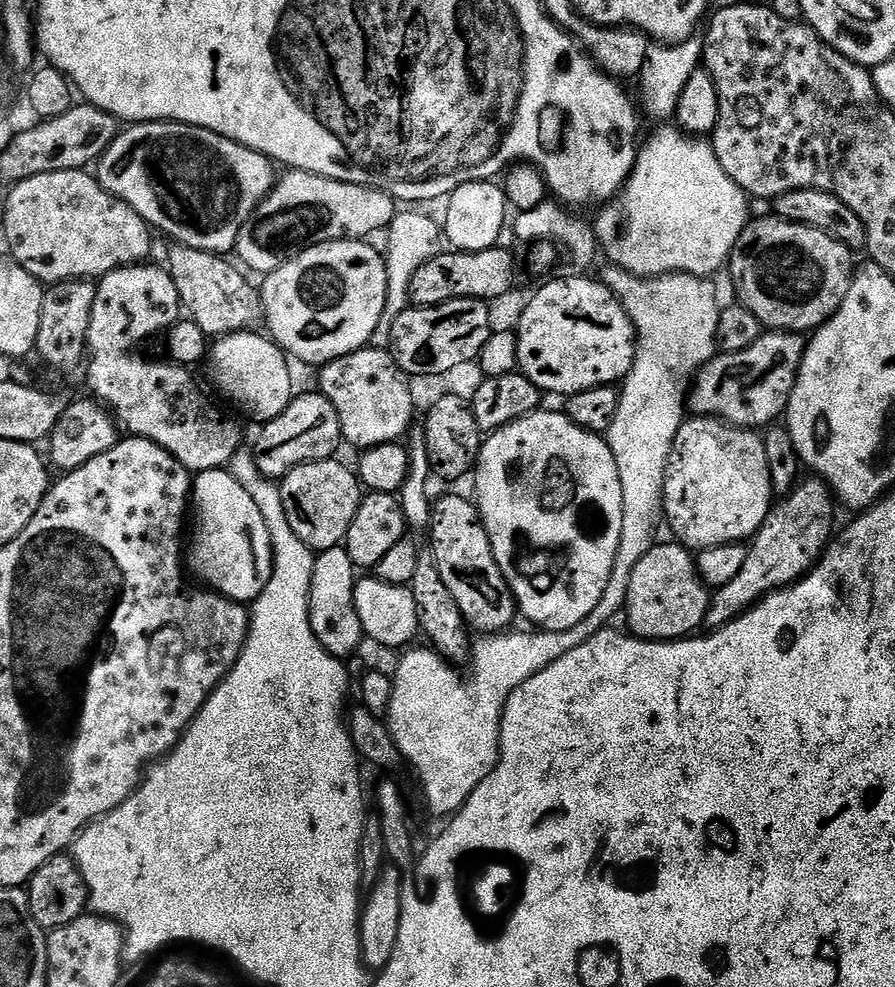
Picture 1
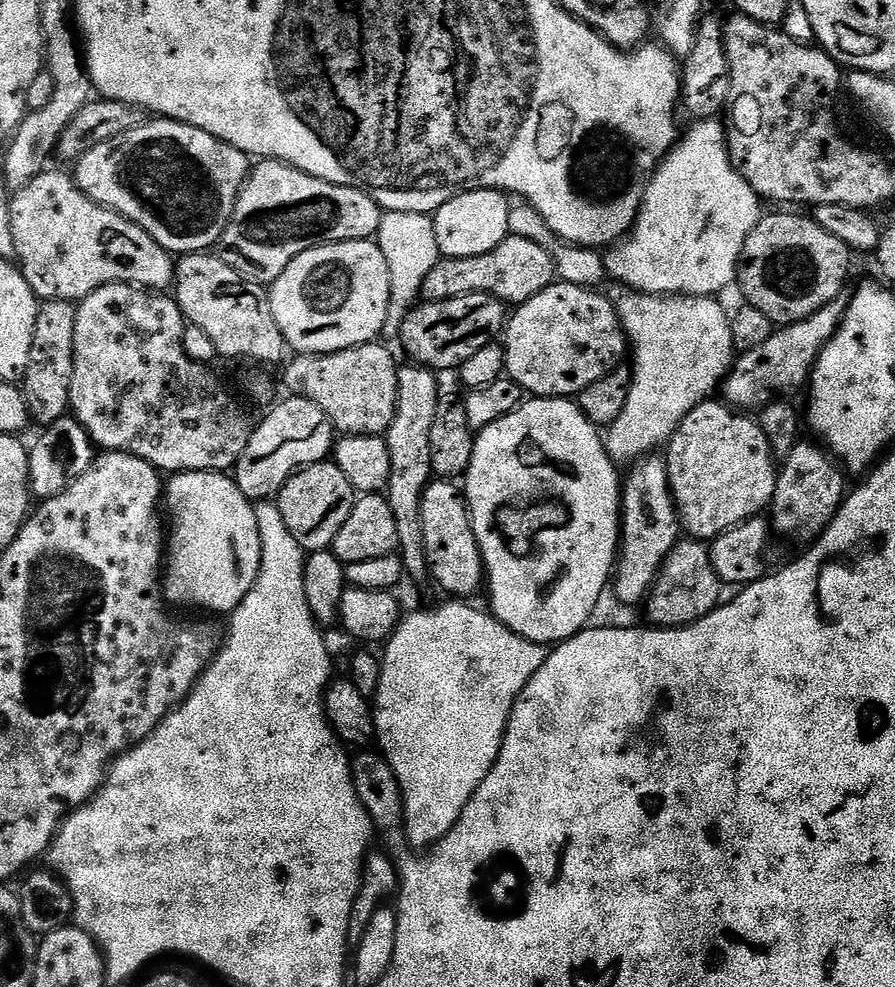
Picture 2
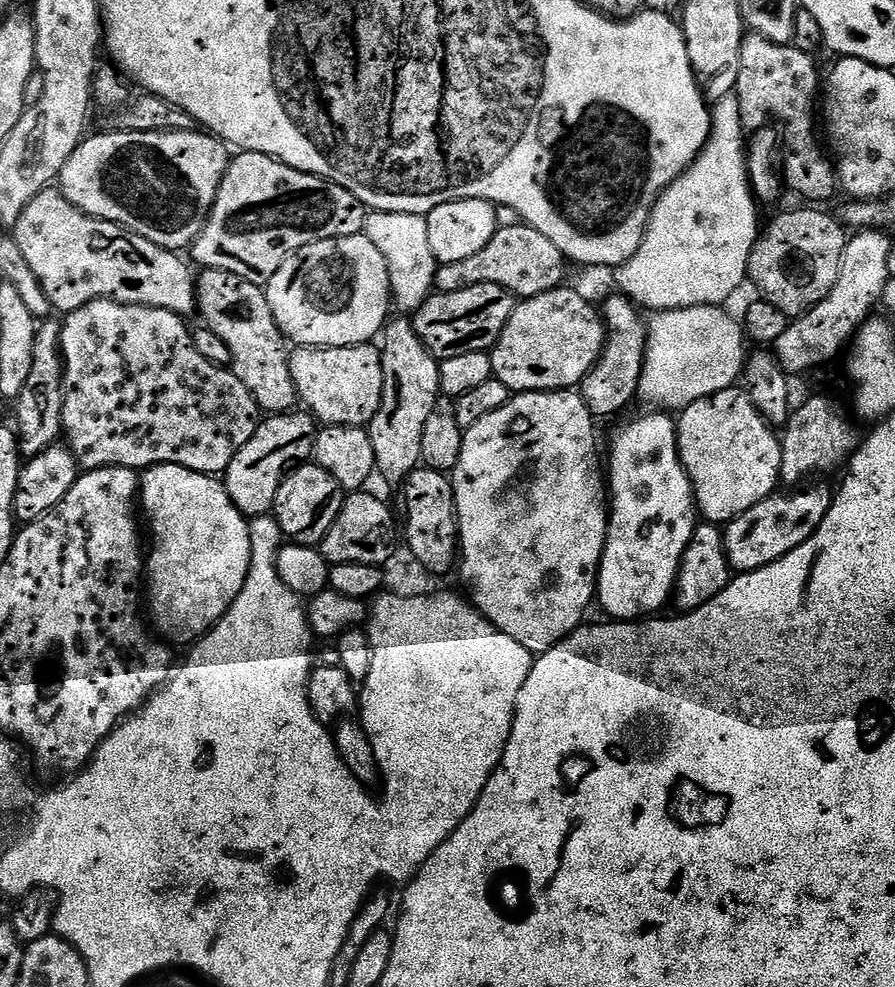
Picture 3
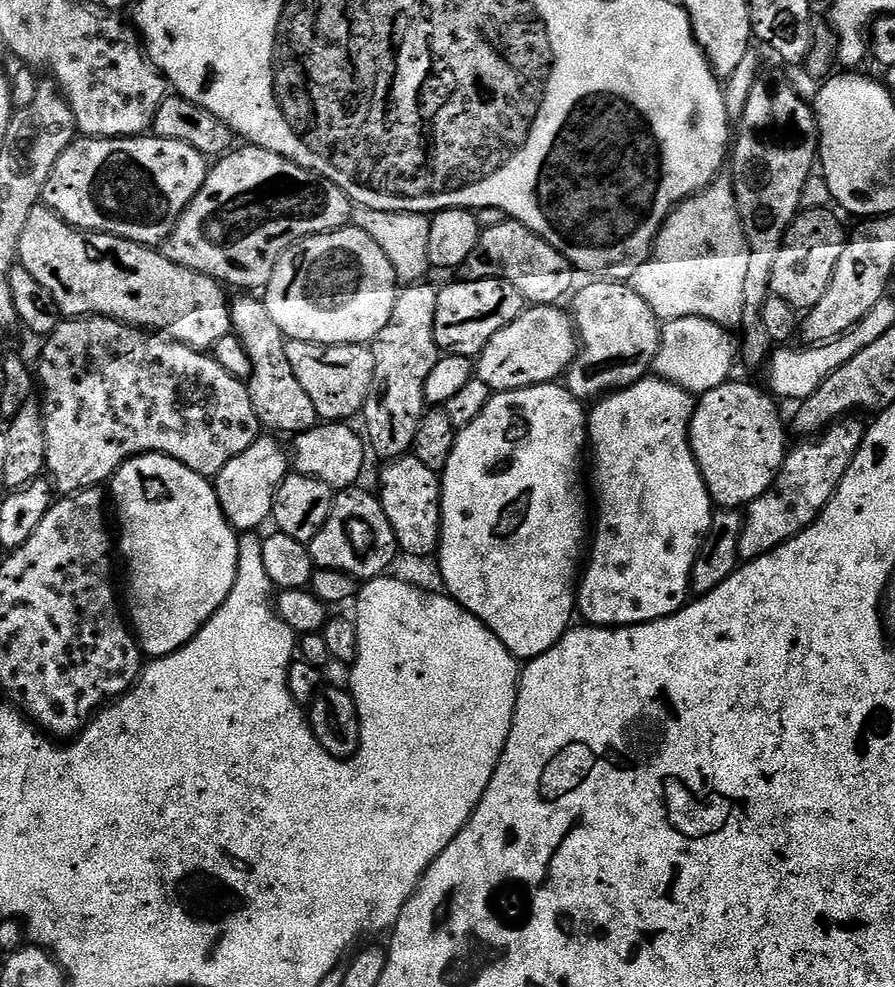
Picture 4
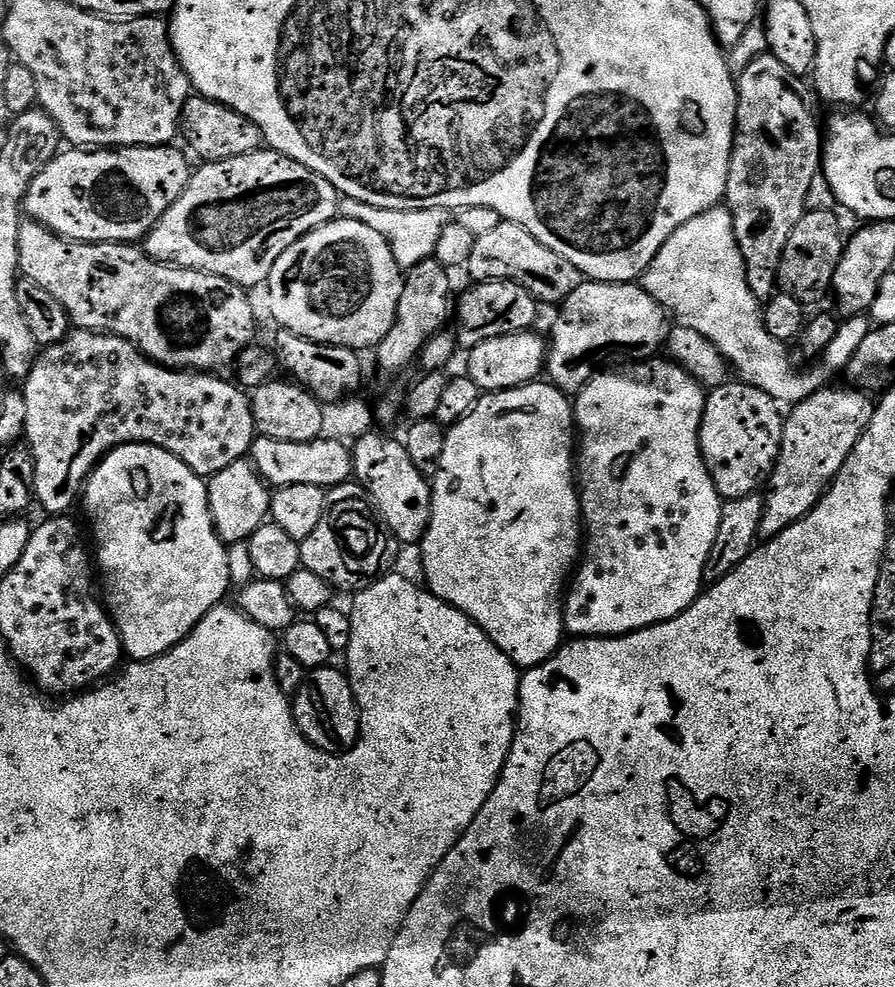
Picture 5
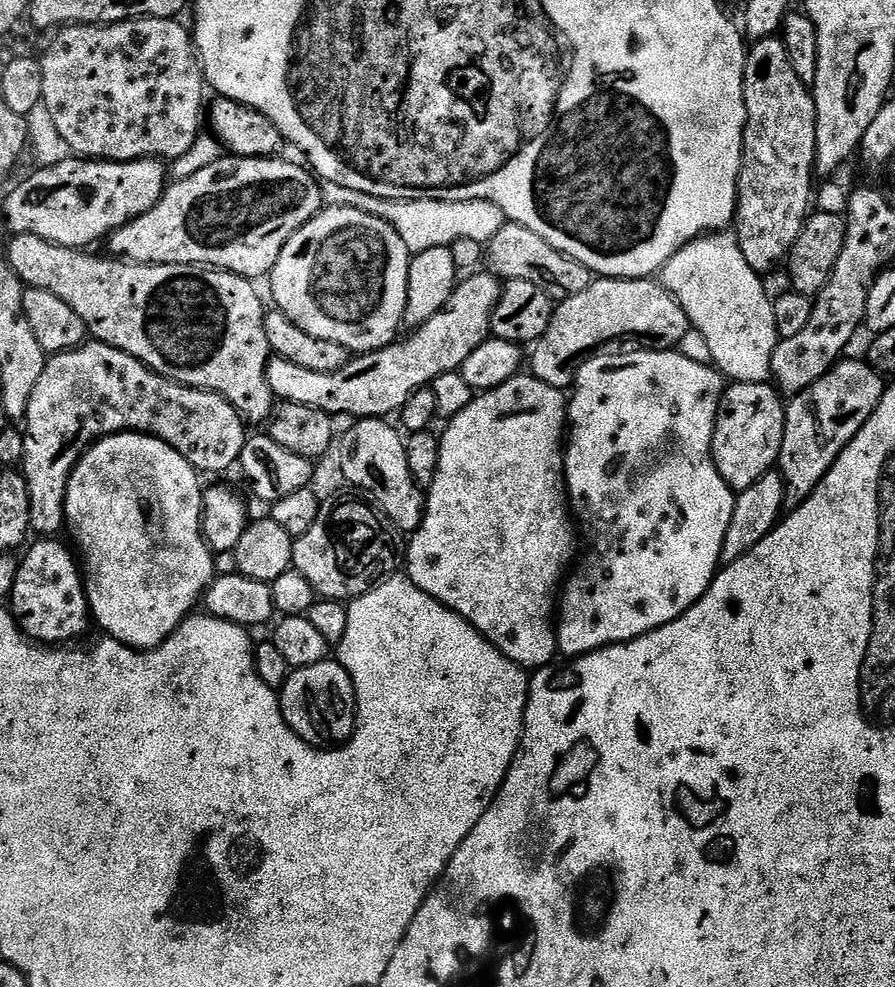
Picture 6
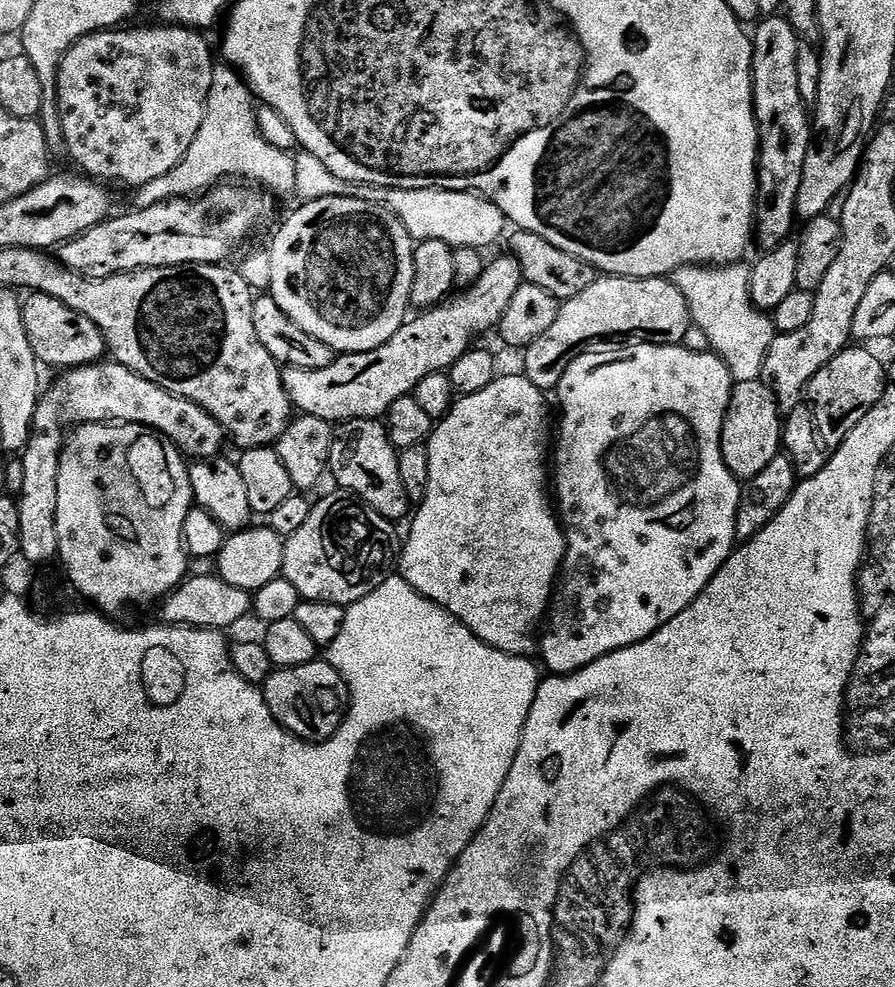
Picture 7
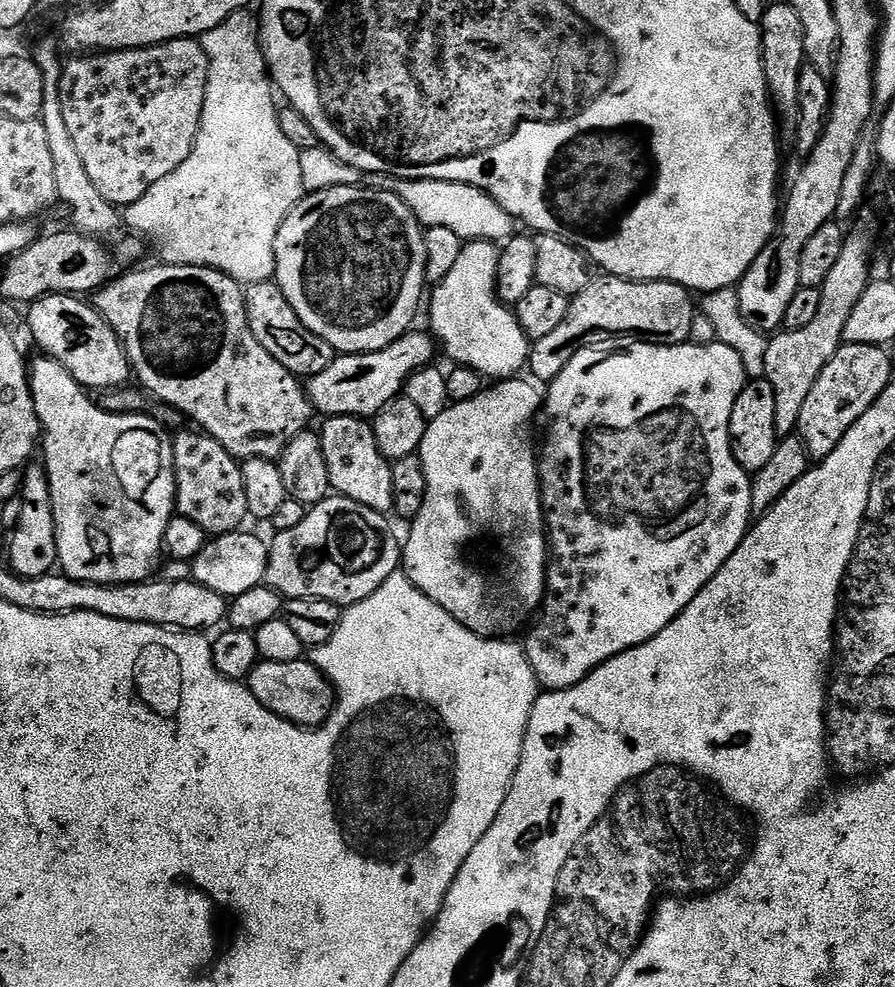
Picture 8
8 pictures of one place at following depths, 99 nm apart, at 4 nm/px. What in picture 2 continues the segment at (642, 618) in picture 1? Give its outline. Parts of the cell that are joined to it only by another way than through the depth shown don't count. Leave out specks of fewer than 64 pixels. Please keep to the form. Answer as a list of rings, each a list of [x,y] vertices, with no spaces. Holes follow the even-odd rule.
[[[681,539],[672,548],[672,553],[664,559],[664,565],[652,583],[648,594],[649,625],[657,628],[684,628],[701,620],[713,612],[721,603],[722,585],[714,566],[710,562],[709,545],[703,540]]]

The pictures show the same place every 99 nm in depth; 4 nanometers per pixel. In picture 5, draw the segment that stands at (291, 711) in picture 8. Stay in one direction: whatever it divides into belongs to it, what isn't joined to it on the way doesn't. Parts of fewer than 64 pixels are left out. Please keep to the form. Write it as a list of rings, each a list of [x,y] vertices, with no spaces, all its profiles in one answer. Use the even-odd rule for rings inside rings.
[[[333,666],[311,669],[291,701],[292,718],[298,730],[324,754],[349,752],[360,741],[360,707],[347,675]]]

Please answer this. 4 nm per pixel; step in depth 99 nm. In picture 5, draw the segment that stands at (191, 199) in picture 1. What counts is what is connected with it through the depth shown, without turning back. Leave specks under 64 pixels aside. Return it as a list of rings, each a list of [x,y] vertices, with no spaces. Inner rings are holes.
[[[176,146],[68,151],[56,155],[30,182],[24,211],[55,236],[77,244],[143,241],[186,190],[194,171]]]

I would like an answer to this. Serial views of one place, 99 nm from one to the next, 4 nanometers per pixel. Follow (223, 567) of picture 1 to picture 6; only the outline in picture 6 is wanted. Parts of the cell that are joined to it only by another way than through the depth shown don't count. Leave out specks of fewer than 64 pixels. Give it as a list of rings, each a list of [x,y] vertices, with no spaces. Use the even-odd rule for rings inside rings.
[[[119,432],[117,436],[107,436],[104,440],[97,440],[91,448],[86,449],[84,457],[77,462],[70,474],[70,482],[66,486],[66,498],[64,499],[64,518],[67,531],[72,531],[71,543],[75,551],[82,557],[82,575],[84,578],[84,595],[88,598],[88,611],[91,619],[100,623],[100,628],[105,637],[125,644],[127,648],[137,650],[151,650],[160,644],[165,644],[174,634],[174,630],[193,615],[192,608],[201,603],[202,597],[210,583],[217,575],[214,553],[204,541],[204,533],[200,530],[200,521],[204,514],[204,494],[202,491],[201,477],[195,468],[178,454],[166,442],[162,442],[157,436],[146,436],[142,432]]]

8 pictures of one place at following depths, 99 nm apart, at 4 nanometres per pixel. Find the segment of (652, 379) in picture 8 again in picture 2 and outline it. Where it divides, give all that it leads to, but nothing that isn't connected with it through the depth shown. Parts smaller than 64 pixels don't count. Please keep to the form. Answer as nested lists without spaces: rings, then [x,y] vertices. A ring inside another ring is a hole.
[[[652,454],[631,465],[629,476],[622,480],[620,513],[620,551],[614,569],[616,596],[624,604],[643,605],[652,583],[664,565],[664,559],[681,539],[682,525],[676,515],[676,502],[668,486],[668,466],[659,455]]]

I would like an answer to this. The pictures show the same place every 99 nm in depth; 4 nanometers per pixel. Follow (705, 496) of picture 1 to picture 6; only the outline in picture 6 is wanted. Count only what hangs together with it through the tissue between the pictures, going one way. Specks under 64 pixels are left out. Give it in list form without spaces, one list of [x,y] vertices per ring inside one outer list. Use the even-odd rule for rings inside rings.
[[[729,383],[720,400],[716,415],[712,457],[718,474],[731,486],[733,493],[739,494],[746,486],[754,486],[762,474],[777,467],[782,450],[784,433],[785,401],[781,393],[771,383],[737,384]]]

